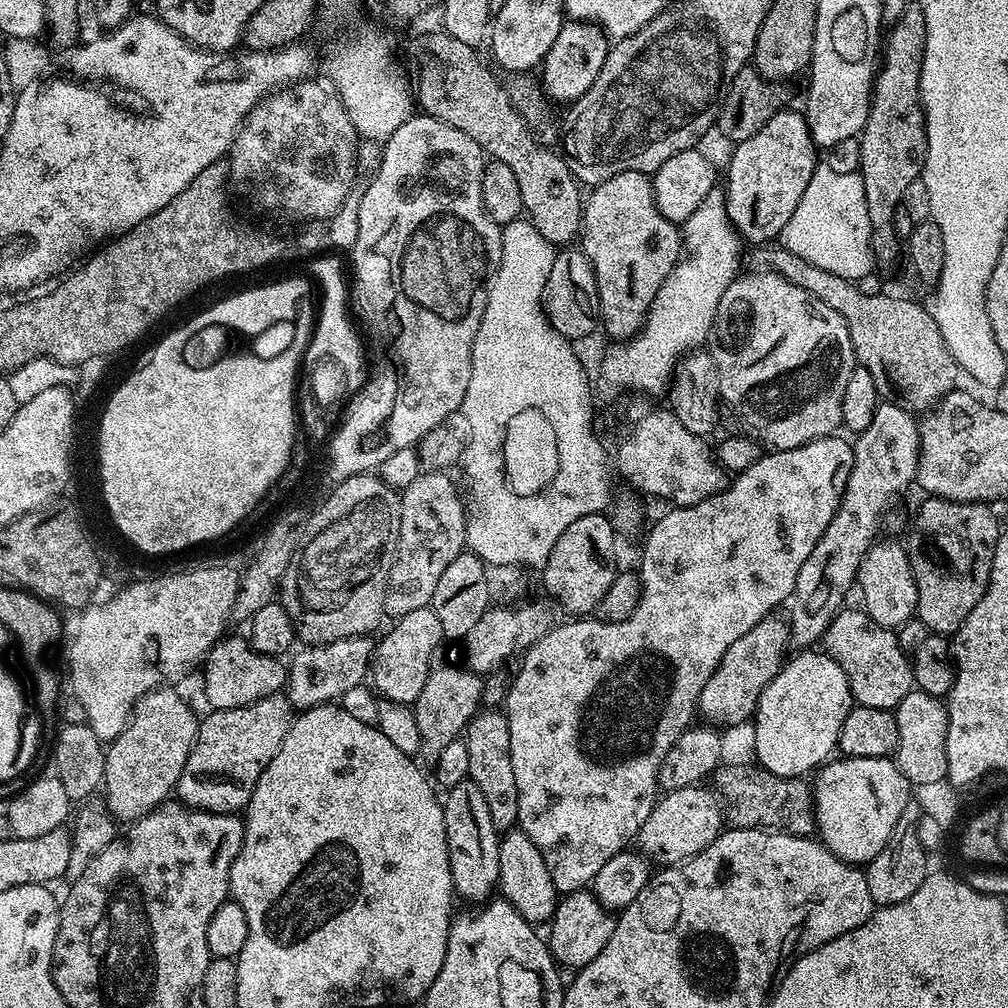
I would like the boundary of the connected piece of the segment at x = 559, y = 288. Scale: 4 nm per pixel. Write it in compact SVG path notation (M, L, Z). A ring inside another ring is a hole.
M568 246L556 253L554 267L550 269L550 278L546 278L544 313L550 326L554 326L558 334L562 334L567 340L579 342L583 336L590 335L595 328L598 328L600 299L592 263L588 261L585 252L579 247L574 247Z

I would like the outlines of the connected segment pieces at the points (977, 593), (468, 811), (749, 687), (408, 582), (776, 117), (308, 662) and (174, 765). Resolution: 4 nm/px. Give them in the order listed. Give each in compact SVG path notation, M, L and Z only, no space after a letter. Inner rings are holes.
M940 496L924 498L916 517L912 520L912 529L908 532L906 547L910 566L914 574L914 582L918 586L918 606L916 616L932 634L955 634L966 622L970 610L978 606L982 594L988 585L990 570L994 562L994 550L1000 541L1002 525L996 521L987 503L955 504L952 500L944 500Z
M472 780L458 782L457 785L447 789L446 795L442 803L453 893L459 899L461 896L464 900L487 901L497 891L500 883L498 854L501 833L496 831L490 818L490 809L486 807L482 790L478 790L478 786L474 786Z
M773 614L767 616L754 630L746 630L730 650L722 658L722 662L714 670L710 682L702 688L700 702L698 705L699 715L705 716L707 723L712 726L721 726L720 724L740 724L743 720L751 721L756 715L756 707L770 682L780 673L781 668L786 663L786 657L790 652L790 624L787 619L779 620L779 615Z
M424 470L421 471L418 478L414 478L414 482L410 482L400 492L400 535L396 537L396 560L392 564L392 569L388 575L388 589L384 595L384 611L389 617L399 618L410 614L410 610L422 610L429 607L434 598L434 589L438 586L438 578L442 578L442 573L446 571L446 566L450 566L450 562L454 562L454 558L458 558L460 552L465 551L466 537L468 535L468 522L466 519L466 500L460 497L460 492L456 489L454 481L448 477L449 473L444 470Z
M788 111L775 112L770 122L766 122L766 126L758 130L758 134L746 138L731 149L732 157L728 160L728 181L722 184L728 220L736 227L736 233L740 235L741 241L748 243L749 240L749 245L752 246L764 246L779 237L782 226L790 222L802 193L806 191L806 186L818 167L818 149L808 135L808 121L799 111Z
M371 635L351 636L329 644L301 647L301 652L297 651L291 657L292 665L289 663L286 668L286 695L293 709L303 710L319 704L331 704L339 701L346 690L354 690L354 686L365 683L374 651L372 639Z
M161 686L147 692L133 708L132 718L122 734L107 745L103 799L112 819L117 822L141 820L159 804L165 803L173 795L184 772L186 758L196 745L196 731L200 728L198 715L172 688L175 687Z

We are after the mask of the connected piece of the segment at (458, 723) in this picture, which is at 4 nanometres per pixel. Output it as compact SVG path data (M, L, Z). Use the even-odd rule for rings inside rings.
M437 663L428 672L426 686L422 686L422 694L418 694L414 711L421 734L420 752L430 758L437 758L442 750L461 739L468 723L477 712L481 711L480 699L484 696L484 684L481 673L473 672L467 666L459 668L456 664Z

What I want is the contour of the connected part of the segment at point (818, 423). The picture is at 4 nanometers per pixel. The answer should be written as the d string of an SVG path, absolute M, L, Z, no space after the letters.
M752 272L737 275L732 281L732 285L722 294L722 302L718 302L718 310L714 314L714 326L712 333L708 335L706 341L706 351L712 356L714 366L718 370L720 379L720 399L725 405L732 407L732 412L745 424L747 431L761 445L767 446L772 450L790 450L802 446L806 442L814 442L823 436L831 436L841 427L840 419L842 418L842 393L846 390L846 382L850 382L850 374L853 368L857 367L858 361L852 343L850 334L846 330L846 322L838 314L838 310L830 310L826 302L814 298L814 294L806 294L802 286L794 286L794 282L786 282L773 272Z

